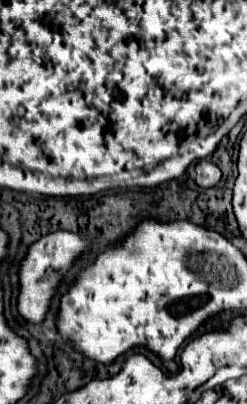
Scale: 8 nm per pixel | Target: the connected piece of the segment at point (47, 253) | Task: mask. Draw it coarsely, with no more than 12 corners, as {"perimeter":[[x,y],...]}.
{"perimeter":[[44,235],[20,261],[18,315],[44,319],[54,289],[88,241]]}

